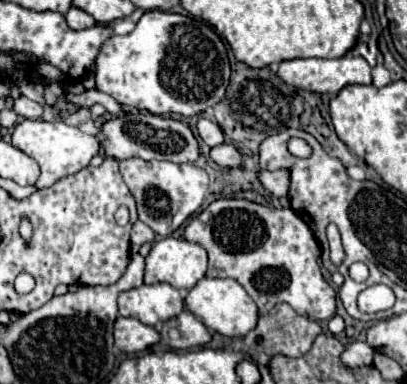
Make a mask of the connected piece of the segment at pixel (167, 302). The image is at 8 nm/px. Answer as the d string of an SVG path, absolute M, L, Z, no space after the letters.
M143 284L135 290L125 290L117 302L121 316L137 318L149 326L159 326L185 308L181 292L169 284Z

